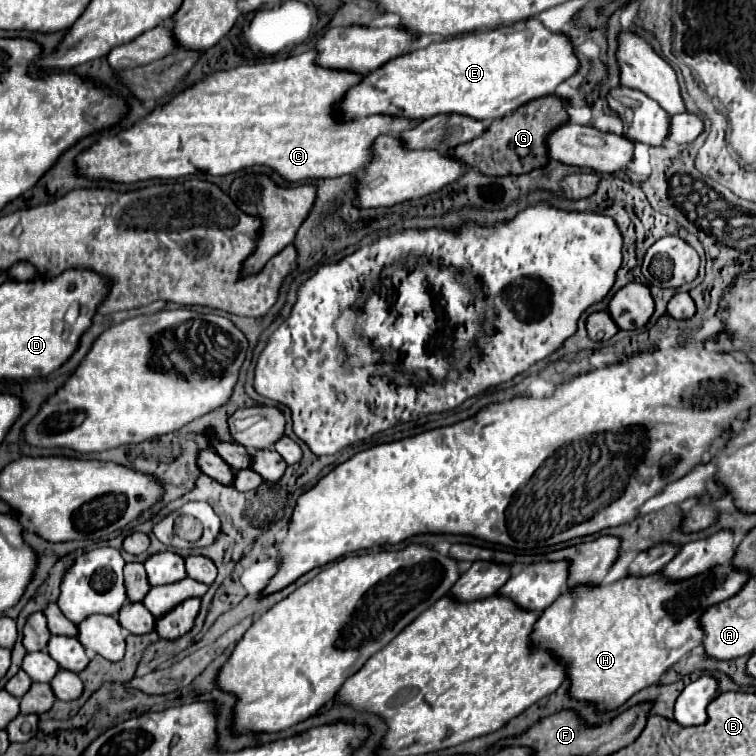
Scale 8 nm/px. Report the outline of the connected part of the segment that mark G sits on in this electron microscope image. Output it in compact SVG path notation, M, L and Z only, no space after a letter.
M557 94L535 98L527 104L523 104L513 114L491 122L489 130L483 136L475 138L467 144L459 144L457 148L451 150L451 154L455 158L463 160L467 166L479 168L483 174L491 174L491 176L507 176L509 172L525 174L535 168L547 166L547 162L549 162L547 138L563 124L569 124L567 100L563 100Z

